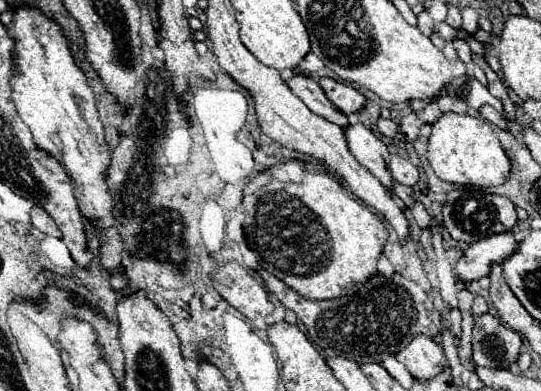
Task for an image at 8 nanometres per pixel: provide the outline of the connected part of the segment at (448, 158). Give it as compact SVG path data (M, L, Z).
M443 113L430 128L427 144L427 159L435 175L443 181L459 185L477 185L477 187L495 187L509 177L511 161L501 147L493 127L473 115Z

